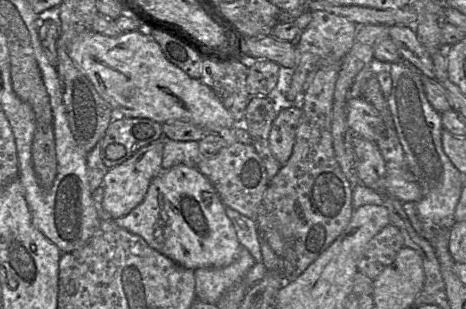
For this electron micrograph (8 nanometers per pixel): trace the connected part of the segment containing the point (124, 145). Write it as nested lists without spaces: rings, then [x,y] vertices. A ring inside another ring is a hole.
[[[147,118],[112,120],[100,140],[102,162],[111,169],[161,136],[161,124]]]

